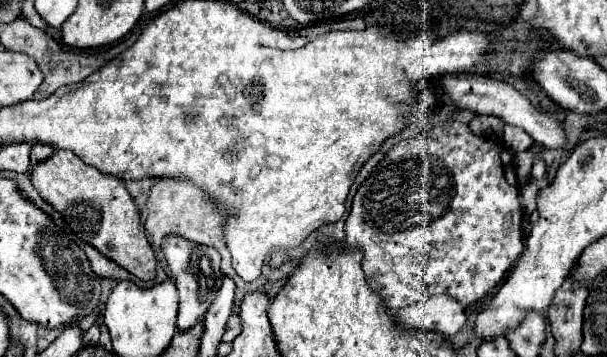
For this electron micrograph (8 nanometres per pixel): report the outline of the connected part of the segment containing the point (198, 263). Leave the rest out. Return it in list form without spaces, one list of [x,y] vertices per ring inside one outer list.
[[[167,236],[163,240],[163,256],[169,264],[169,270],[173,274],[175,286],[179,290],[179,314],[177,314],[177,328],[179,330],[189,330],[193,328],[209,310],[209,304],[213,302],[213,296],[221,288],[223,274],[219,270],[221,256],[215,252],[215,248],[193,244],[185,238],[171,238]]]

